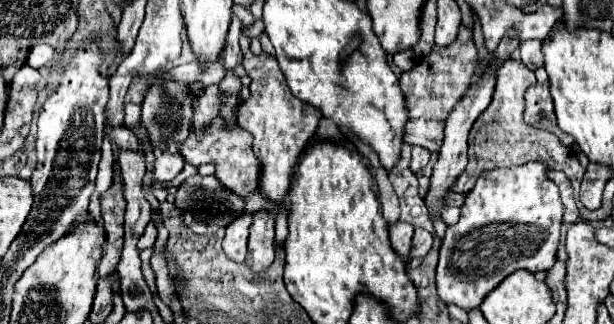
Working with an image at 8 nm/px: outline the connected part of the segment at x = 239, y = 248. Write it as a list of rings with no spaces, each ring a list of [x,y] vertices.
[[[247,212],[227,226],[227,232],[223,238],[223,252],[227,254],[229,260],[233,260],[233,262],[245,260],[249,226],[251,226],[251,214],[247,214]]]

